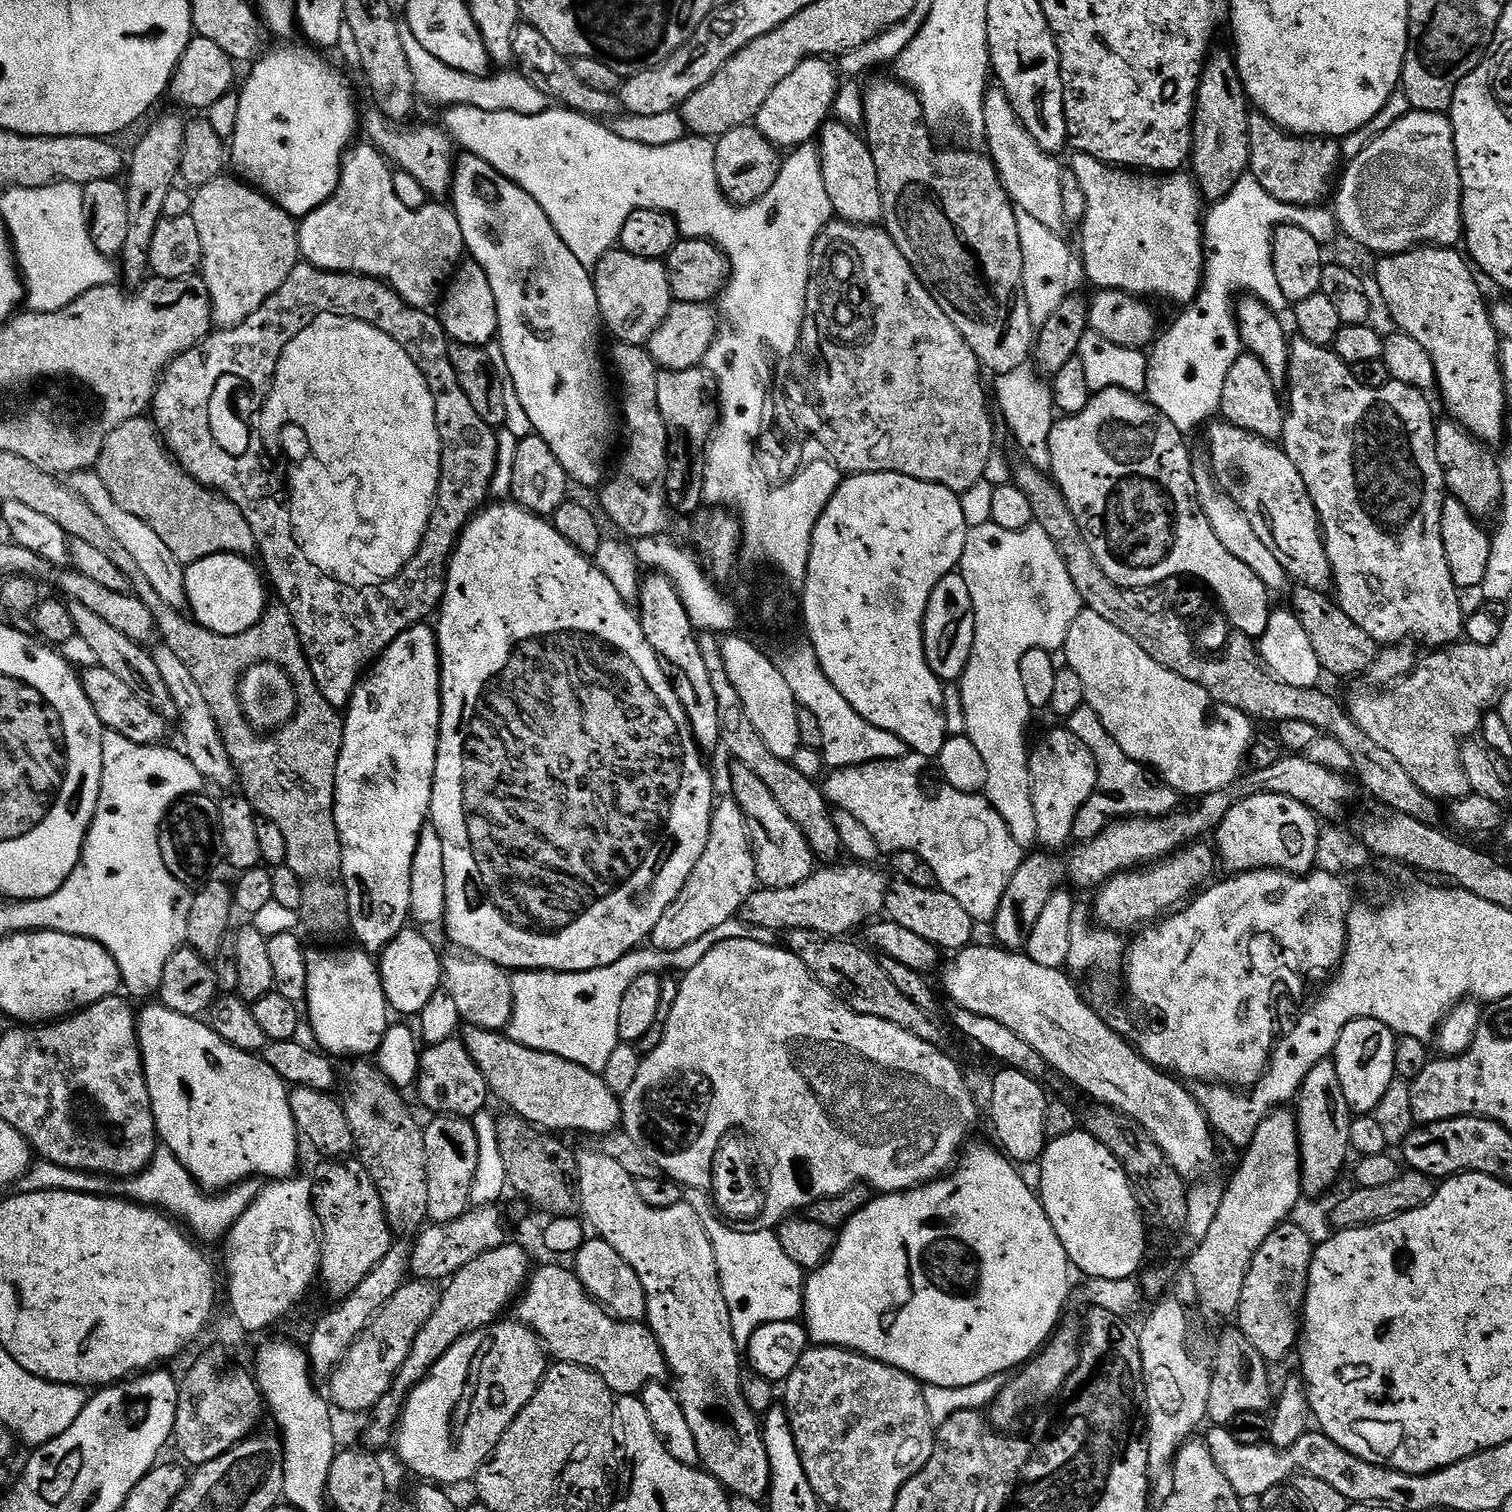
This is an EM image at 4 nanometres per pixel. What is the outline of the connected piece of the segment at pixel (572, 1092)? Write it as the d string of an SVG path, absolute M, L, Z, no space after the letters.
M468 1026L463 1029L462 1039L470 1058L474 1058L474 1066L482 1070L489 1093L526 1122L553 1134L589 1132L597 1138L615 1133L621 1127L625 1117L621 1097L618 1092L616 1096L601 1073L591 1072L558 1054L524 1048L504 1032Z

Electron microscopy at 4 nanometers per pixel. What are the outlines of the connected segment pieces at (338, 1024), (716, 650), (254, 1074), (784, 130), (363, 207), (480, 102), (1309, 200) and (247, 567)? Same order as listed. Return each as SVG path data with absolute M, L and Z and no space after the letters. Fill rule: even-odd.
M351 946L352 948L328 948L325 952L314 952L314 950L308 952L308 995L306 997L307 1003L316 1004L316 1040L315 1043L319 1045L321 1049L329 1057L337 1058L336 1056L356 1056L352 1058L368 1058L380 1049L380 1043L382 1038L386 1034L386 1030L390 1026L390 1009L387 1002L387 998L384 996L383 980L380 977L380 965L374 959L373 953L364 951L359 946Z
M700 632L702 658L706 661L706 671L710 674L710 682L714 685L714 694L718 697L718 722L722 722L720 742L723 751L728 751L735 763L746 766L753 774L758 774L766 786L770 786L770 794L774 794L774 802L786 810L786 815L802 830L806 842L810 842L813 852L824 862L836 862L842 856L842 839L833 820L833 809L824 797L824 789L815 784L806 773L791 760L776 757L766 742L762 742L762 734L758 734L754 722L750 722L750 714L746 714L746 706L742 706L742 698L738 698L738 690L734 690L734 682L730 682L730 674L726 674L726 662L722 662L721 641L715 632Z
M153 1002L138 1012L140 1053L150 1090L156 1135L190 1170L205 1190L227 1190L249 1178L284 1180L297 1170L302 1137L296 1130L288 1101L289 1085L259 1055L243 1052L218 1038L203 1019L174 1014L166 1005Z
M831 59L804 60L802 66L790 74L790 78L774 86L774 94L770 94L762 110L758 110L754 127L780 150L801 148L804 144L813 143L819 137L820 129L829 123L841 87L841 77Z
M371 142L363 143L357 143L345 155L336 193L318 210L299 221L301 257L315 268L327 272L350 272L353 276L369 276L375 280L382 280L410 306L431 309L439 305L445 285L465 259L462 226L458 226L455 211L448 206L438 209L437 212L411 212L399 200L398 194L394 194L393 169L384 153Z
M410 30L402 31L402 46L406 46L406 58L410 58L410 70L414 70L414 82L416 83L416 95L421 101L429 100L432 104L441 104L441 109L457 108L458 106L474 106L478 110L487 112L513 112L514 114L542 114L553 107L554 101L534 82L530 82L528 76L523 76L518 70L500 70L495 74L475 76L474 74L462 74L462 70L454 70L442 58L434 58L418 38Z
M1259 110L1248 117L1248 133L1250 174L1262 186L1262 190L1266 190L1266 194L1278 198L1278 202L1298 207L1323 205L1327 201L1324 199L1333 195L1334 181L1342 168L1339 139L1286 134L1283 128L1279 128Z
M223 552L185 567L188 608L194 612L193 619L203 631L216 636L237 636L253 628L262 618L266 607L266 580L261 569L257 565L256 569L252 562L247 556Z

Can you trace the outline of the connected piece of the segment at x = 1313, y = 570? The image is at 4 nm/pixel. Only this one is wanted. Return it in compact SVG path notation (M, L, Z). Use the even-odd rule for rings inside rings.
M1227 422L1207 425L1210 471L1220 489L1244 511L1254 534L1262 538L1266 550L1282 562L1289 577L1297 585L1324 590L1332 584L1332 567L1324 549L1320 519L1314 502L1298 474L1298 466L1290 462L1283 447L1258 438Z

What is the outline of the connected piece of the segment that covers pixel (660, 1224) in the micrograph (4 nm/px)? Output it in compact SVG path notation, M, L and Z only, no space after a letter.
M602 1150L581 1151L576 1161L576 1173L580 1183L580 1212L587 1227L592 1232L596 1231L593 1233L599 1239L610 1242L610 1246L626 1258L634 1274L638 1274L638 1282L642 1282L642 1288L646 1290L646 1323L666 1358L671 1379L676 1379L674 1391L686 1414L686 1422L690 1422L690 1430L694 1430L700 1464L732 1496L763 1501L771 1486L771 1476L762 1424L757 1413L746 1406L746 1398L742 1394L742 1349L734 1342L732 1319L722 1294L714 1246L706 1234L706 1226L702 1226L702 1218L698 1218L692 1207L683 1202L666 1210L646 1206L646 1202L638 1198L636 1177L624 1169L620 1160L607 1156Z

